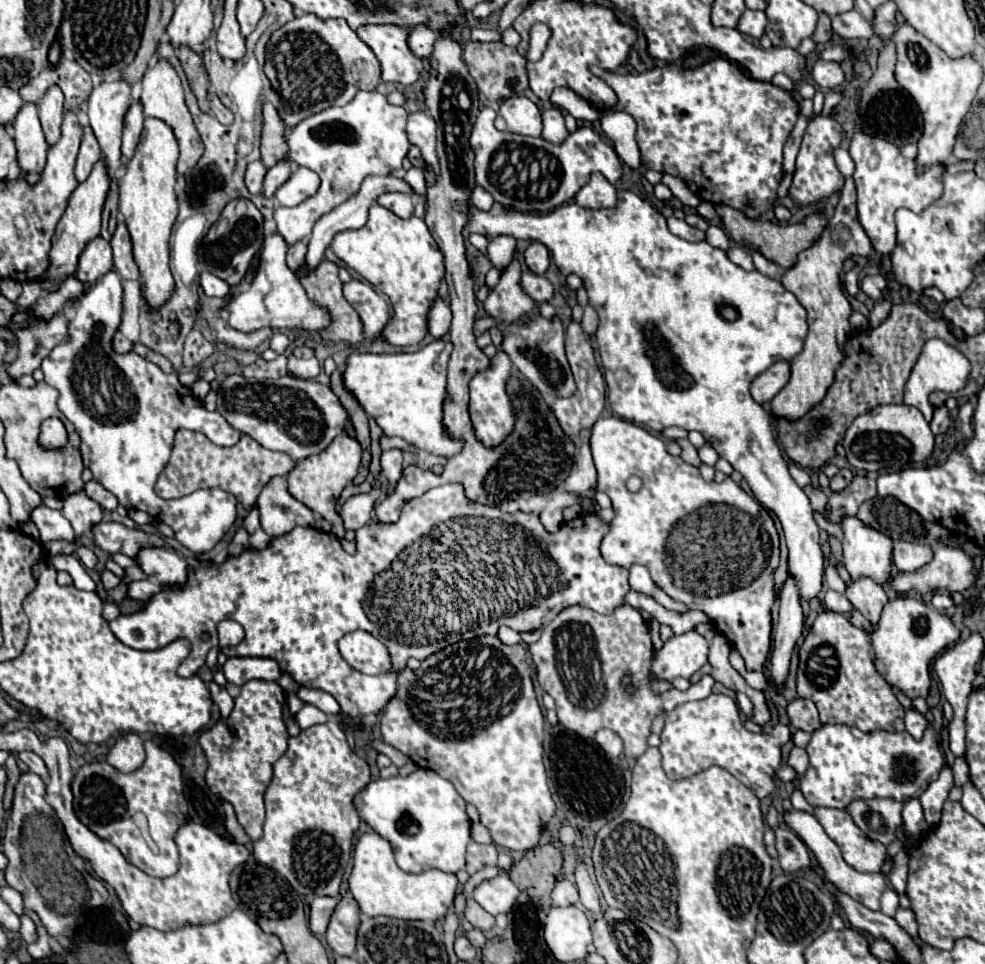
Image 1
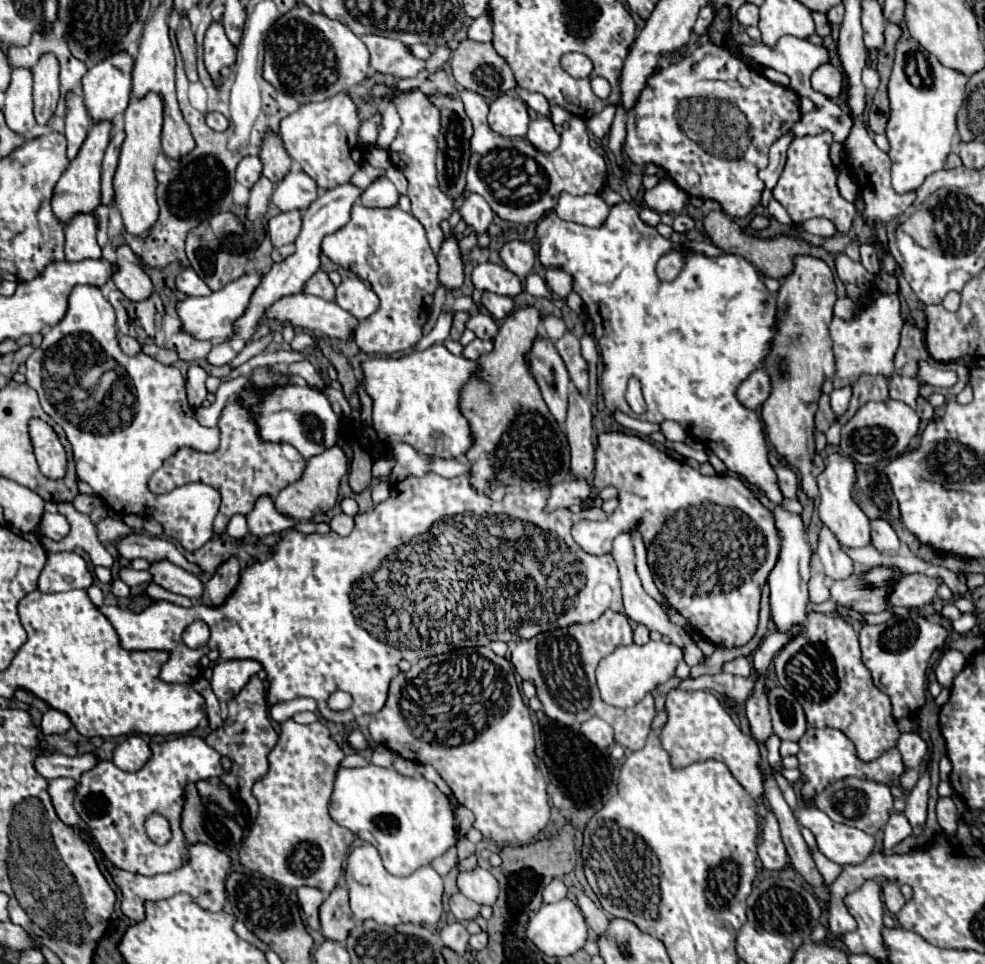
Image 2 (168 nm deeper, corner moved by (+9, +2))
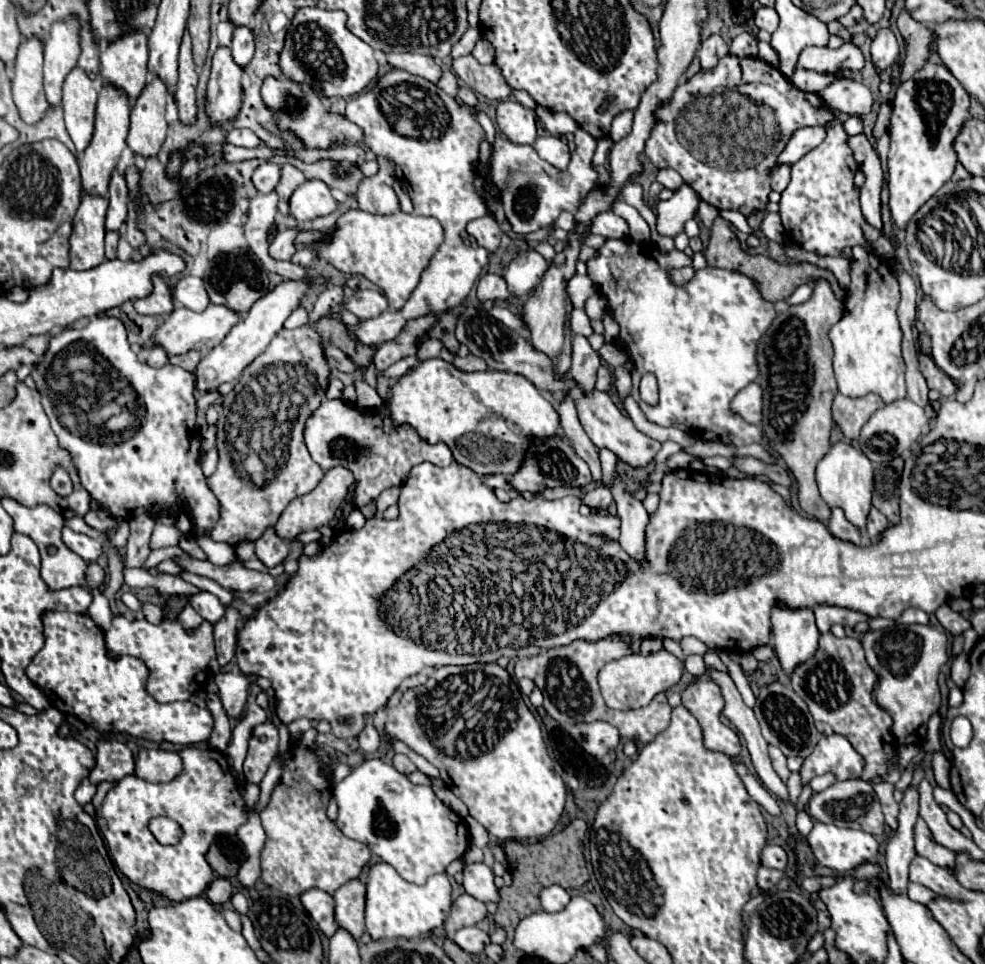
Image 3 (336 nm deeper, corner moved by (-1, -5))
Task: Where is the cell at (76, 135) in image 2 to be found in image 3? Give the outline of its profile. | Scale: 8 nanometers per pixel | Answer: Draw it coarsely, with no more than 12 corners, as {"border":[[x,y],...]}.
{"border":[[81,68],[63,86],[67,132],[77,154],[93,138],[97,90]]}

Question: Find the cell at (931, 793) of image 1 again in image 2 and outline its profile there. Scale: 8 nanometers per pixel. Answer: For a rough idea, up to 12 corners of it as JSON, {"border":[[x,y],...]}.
{"border":[[929,773],[905,799],[905,815],[919,837],[925,827]]}

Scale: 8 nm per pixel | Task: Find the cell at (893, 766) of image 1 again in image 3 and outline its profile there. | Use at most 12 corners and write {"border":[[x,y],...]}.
{"border":[[839,734],[821,736],[801,778],[859,778],[863,758]]}

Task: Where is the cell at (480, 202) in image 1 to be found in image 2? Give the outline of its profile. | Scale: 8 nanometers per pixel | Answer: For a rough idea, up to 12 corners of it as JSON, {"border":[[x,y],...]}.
{"border":[[477,193],[463,201],[459,213],[475,233],[485,233],[493,211]]}

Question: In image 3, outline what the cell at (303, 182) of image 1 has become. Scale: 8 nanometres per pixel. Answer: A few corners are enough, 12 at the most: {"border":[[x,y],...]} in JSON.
{"border":[[307,180],[289,200],[291,216],[307,222],[335,212],[327,184]]}

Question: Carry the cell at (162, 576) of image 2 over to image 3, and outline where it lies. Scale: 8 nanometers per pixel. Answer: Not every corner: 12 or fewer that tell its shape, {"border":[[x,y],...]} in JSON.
{"border":[[207,590],[189,596],[189,604],[215,624],[223,614],[219,598]]}

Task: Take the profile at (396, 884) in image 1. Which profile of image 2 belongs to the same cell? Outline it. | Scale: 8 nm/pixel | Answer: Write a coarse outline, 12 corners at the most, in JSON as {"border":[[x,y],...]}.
{"border":[[375,847],[347,859],[353,917],[381,925],[441,919],[433,867],[391,875]]}

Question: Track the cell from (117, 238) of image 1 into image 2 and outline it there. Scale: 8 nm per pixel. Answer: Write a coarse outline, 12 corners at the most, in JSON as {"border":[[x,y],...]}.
{"border":[[127,245],[117,249],[117,289],[129,301],[149,299],[153,283]]}

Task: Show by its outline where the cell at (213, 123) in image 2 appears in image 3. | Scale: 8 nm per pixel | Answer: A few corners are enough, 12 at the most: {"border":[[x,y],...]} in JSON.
{"border":[[231,128],[229,144],[257,148],[261,140],[247,128]]}

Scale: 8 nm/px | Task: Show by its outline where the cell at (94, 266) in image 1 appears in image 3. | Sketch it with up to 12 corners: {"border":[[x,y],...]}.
{"border":[[83,196],[73,220],[73,270],[107,262],[107,198]]}

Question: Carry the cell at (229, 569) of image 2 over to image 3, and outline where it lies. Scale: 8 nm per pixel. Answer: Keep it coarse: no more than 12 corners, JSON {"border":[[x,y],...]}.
{"border":[[227,604],[215,624],[217,660],[221,666],[235,656],[239,610]]}

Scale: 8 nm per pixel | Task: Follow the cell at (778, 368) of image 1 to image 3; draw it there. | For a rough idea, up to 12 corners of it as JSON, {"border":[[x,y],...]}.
{"border":[[761,386],[743,388],[731,402],[749,424],[761,424]]}

